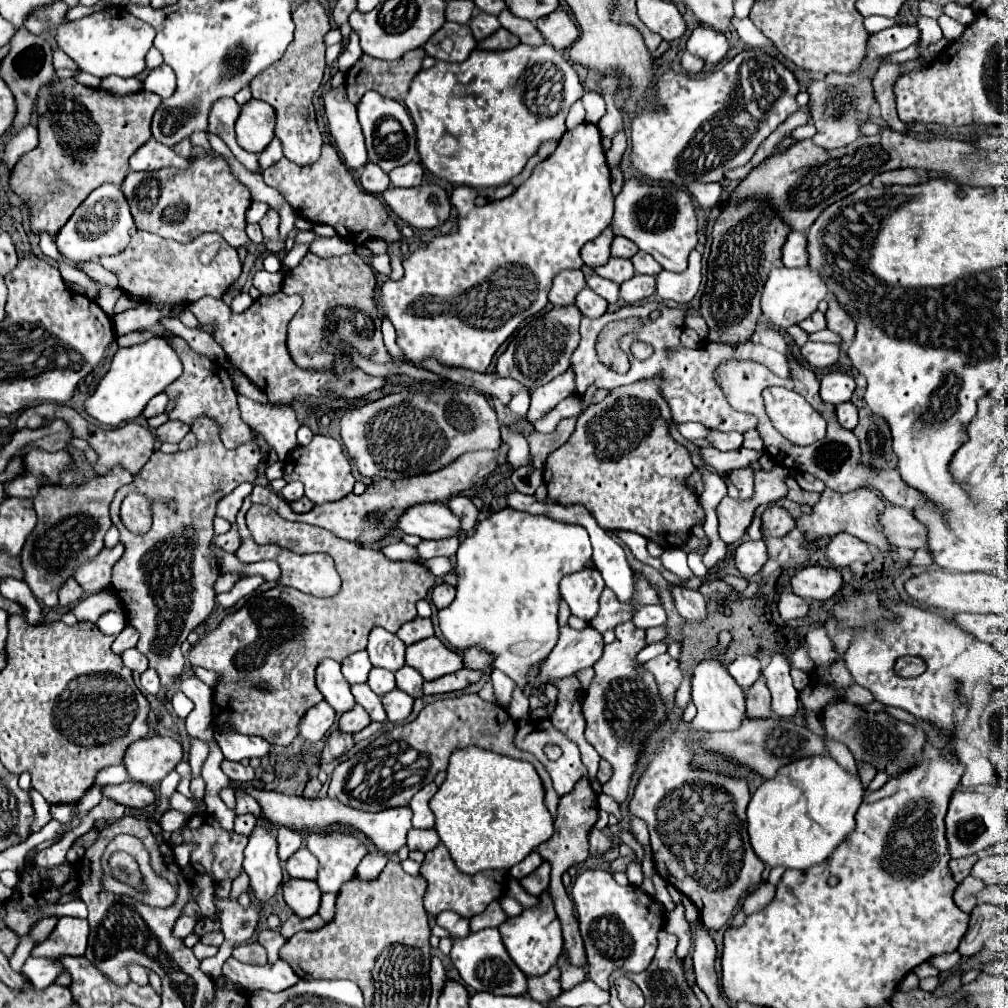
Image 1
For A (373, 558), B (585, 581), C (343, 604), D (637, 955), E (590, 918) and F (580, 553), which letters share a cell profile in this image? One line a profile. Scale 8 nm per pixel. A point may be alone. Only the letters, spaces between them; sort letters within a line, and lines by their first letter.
A C
B
D E
F

